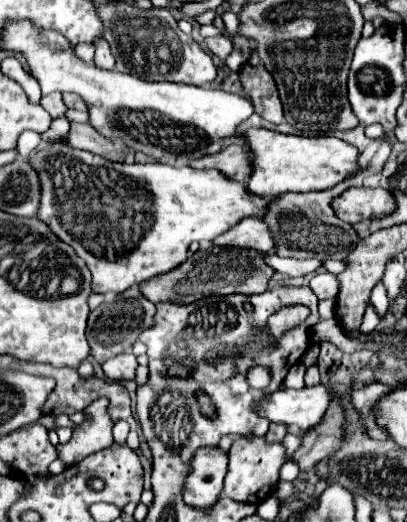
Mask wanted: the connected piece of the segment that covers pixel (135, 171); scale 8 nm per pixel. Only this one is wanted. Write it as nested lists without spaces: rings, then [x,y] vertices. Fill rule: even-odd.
[[[66,142],[42,144],[42,148],[38,148],[30,158],[30,166],[38,172],[40,190],[42,190],[36,216],[52,230],[52,234],[58,240],[72,246],[76,254],[86,262],[88,270],[92,272],[94,294],[106,294],[106,292],[120,294],[134,284],[140,284],[144,280],[150,280],[152,276],[160,276],[174,270],[186,260],[190,242],[202,242],[202,240],[208,242],[210,238],[216,238],[218,234],[232,228],[236,222],[240,222],[240,218],[262,219],[266,204],[270,202],[270,198],[248,194],[244,184],[224,178],[218,170],[192,170],[190,166],[172,168],[160,162],[118,164],[118,162],[108,162],[106,158],[96,156],[92,152],[76,150]],[[76,224],[112,224],[110,242],[114,246],[106,246],[106,254],[96,254],[94,246],[92,250],[84,248],[82,242],[78,242],[76,238]]]

